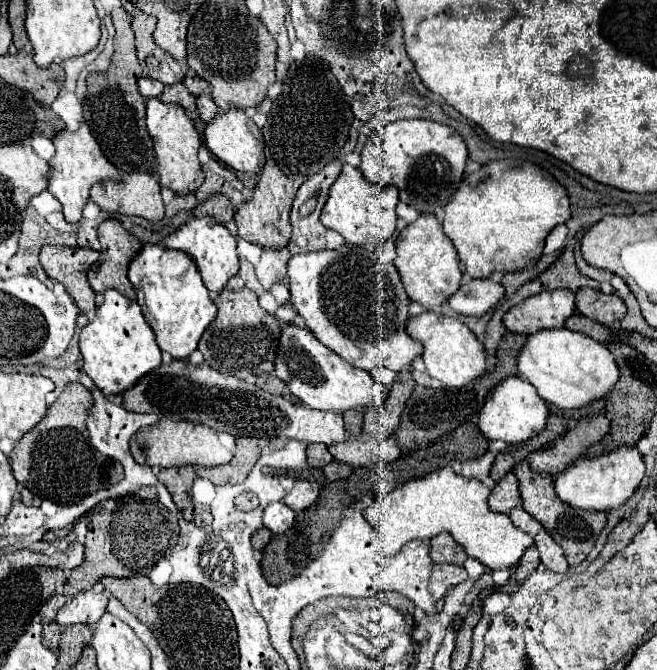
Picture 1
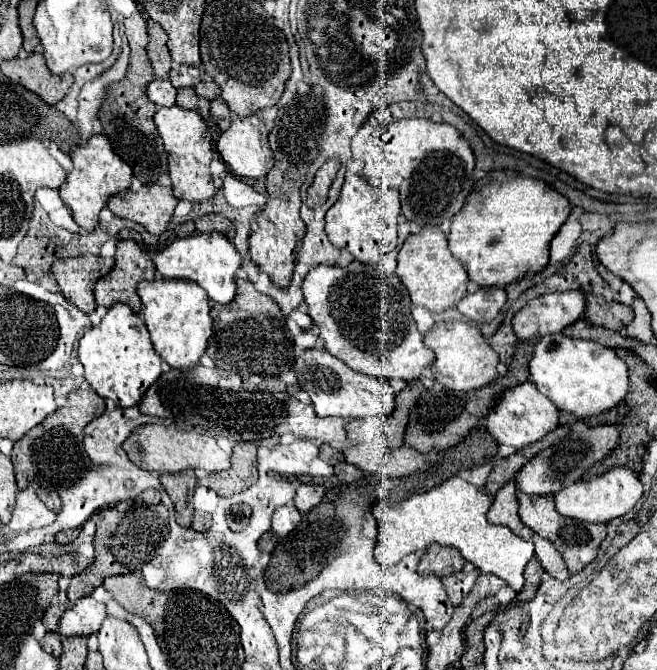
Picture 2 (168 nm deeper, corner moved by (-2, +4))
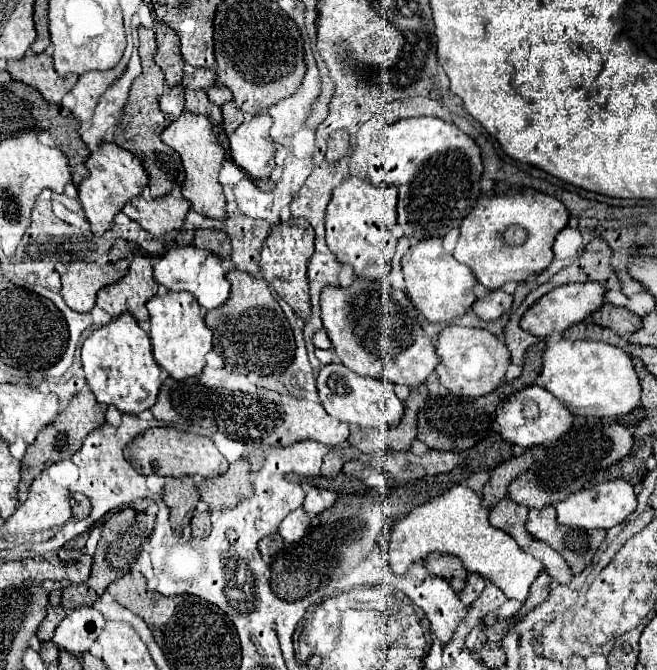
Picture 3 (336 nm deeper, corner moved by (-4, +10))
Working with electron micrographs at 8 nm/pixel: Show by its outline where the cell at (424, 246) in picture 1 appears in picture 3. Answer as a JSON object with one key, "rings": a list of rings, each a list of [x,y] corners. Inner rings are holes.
{"rings":[[[438,237],[418,241],[414,247],[406,251],[402,257],[402,271],[406,279],[406,295],[410,297],[412,305],[430,321],[430,323],[442,323],[462,317],[476,301],[474,285],[476,277],[474,273],[458,263],[454,257],[446,255],[442,249],[442,241]]]}

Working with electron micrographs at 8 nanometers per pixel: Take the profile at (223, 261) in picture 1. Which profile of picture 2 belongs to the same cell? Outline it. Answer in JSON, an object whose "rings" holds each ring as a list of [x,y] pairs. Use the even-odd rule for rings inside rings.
{"rings":[[[212,231],[212,233],[194,233],[172,241],[170,245],[154,253],[154,265],[162,277],[196,281],[202,289],[206,289],[212,301],[226,305],[236,295],[236,271],[242,265],[242,257],[236,251],[236,247],[228,241],[228,237],[220,235],[218,231]]]}

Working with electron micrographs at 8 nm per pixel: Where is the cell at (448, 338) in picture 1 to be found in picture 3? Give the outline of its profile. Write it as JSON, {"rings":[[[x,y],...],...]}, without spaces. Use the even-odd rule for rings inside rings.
{"rings":[[[460,325],[446,327],[438,337],[438,357],[442,359],[436,375],[440,383],[460,397],[482,397],[500,387],[506,379],[506,369],[510,365],[508,347],[486,329],[470,329]]]}

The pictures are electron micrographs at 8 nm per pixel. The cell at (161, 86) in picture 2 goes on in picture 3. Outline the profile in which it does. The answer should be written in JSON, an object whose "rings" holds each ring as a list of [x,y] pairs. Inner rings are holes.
{"rings":[[[182,87],[168,89],[160,99],[160,109],[172,117],[182,115],[184,113],[184,89]]]}

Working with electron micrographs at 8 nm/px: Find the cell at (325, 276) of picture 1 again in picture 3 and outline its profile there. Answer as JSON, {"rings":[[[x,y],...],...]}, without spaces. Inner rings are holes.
{"rings":[[[354,279],[354,283],[346,289],[342,287],[326,287],[320,297],[322,305],[322,321],[326,331],[330,331],[330,341],[334,345],[334,351],[342,365],[346,365],[350,371],[362,375],[362,377],[374,377],[374,379],[388,379],[396,385],[416,387],[426,383],[426,379],[434,373],[434,369],[440,363],[440,357],[436,355],[432,341],[426,337],[426,333],[420,329],[416,321],[416,309],[406,297],[406,293],[392,289],[386,281],[366,281],[366,279]]]}

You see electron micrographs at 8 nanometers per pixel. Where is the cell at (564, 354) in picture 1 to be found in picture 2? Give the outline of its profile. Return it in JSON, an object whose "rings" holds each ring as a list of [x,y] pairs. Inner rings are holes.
{"rings":[[[562,333],[544,335],[534,345],[530,359],[530,381],[562,411],[578,417],[598,415],[618,405],[628,393],[628,367],[614,353],[596,341],[572,339]]]}

